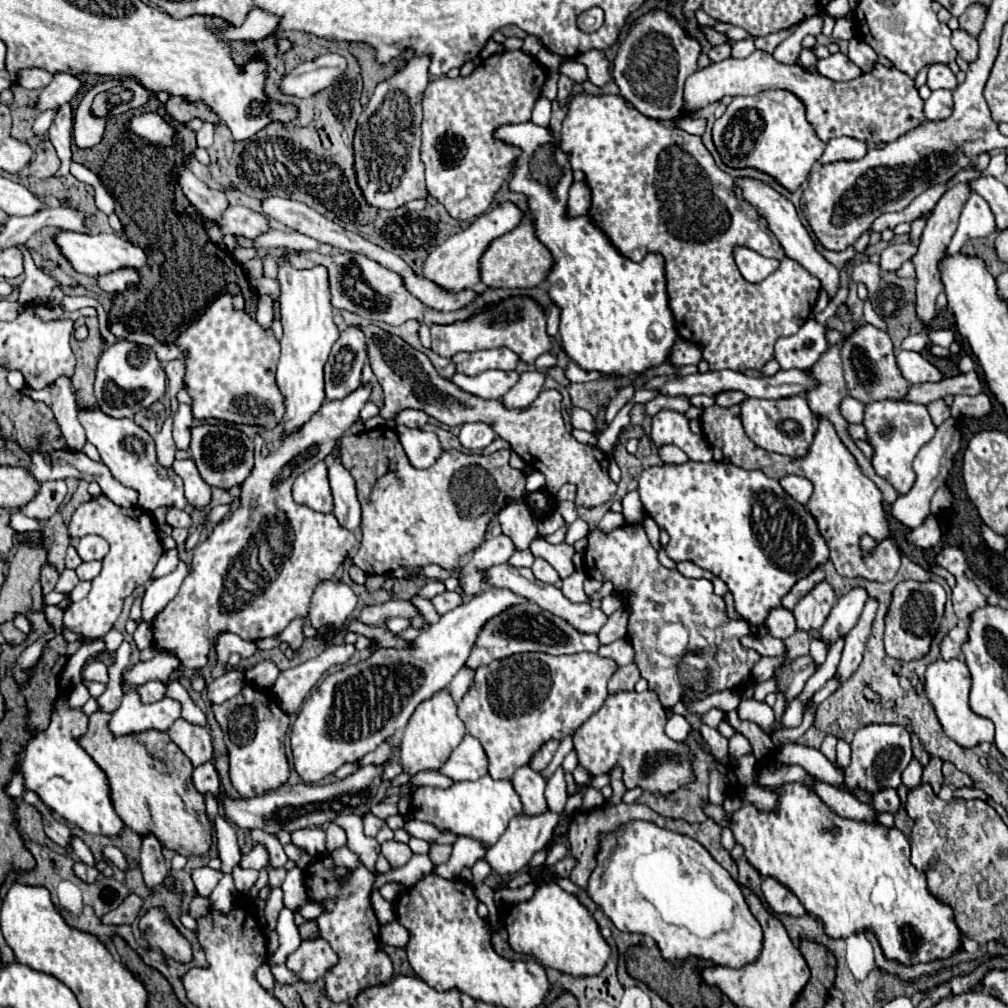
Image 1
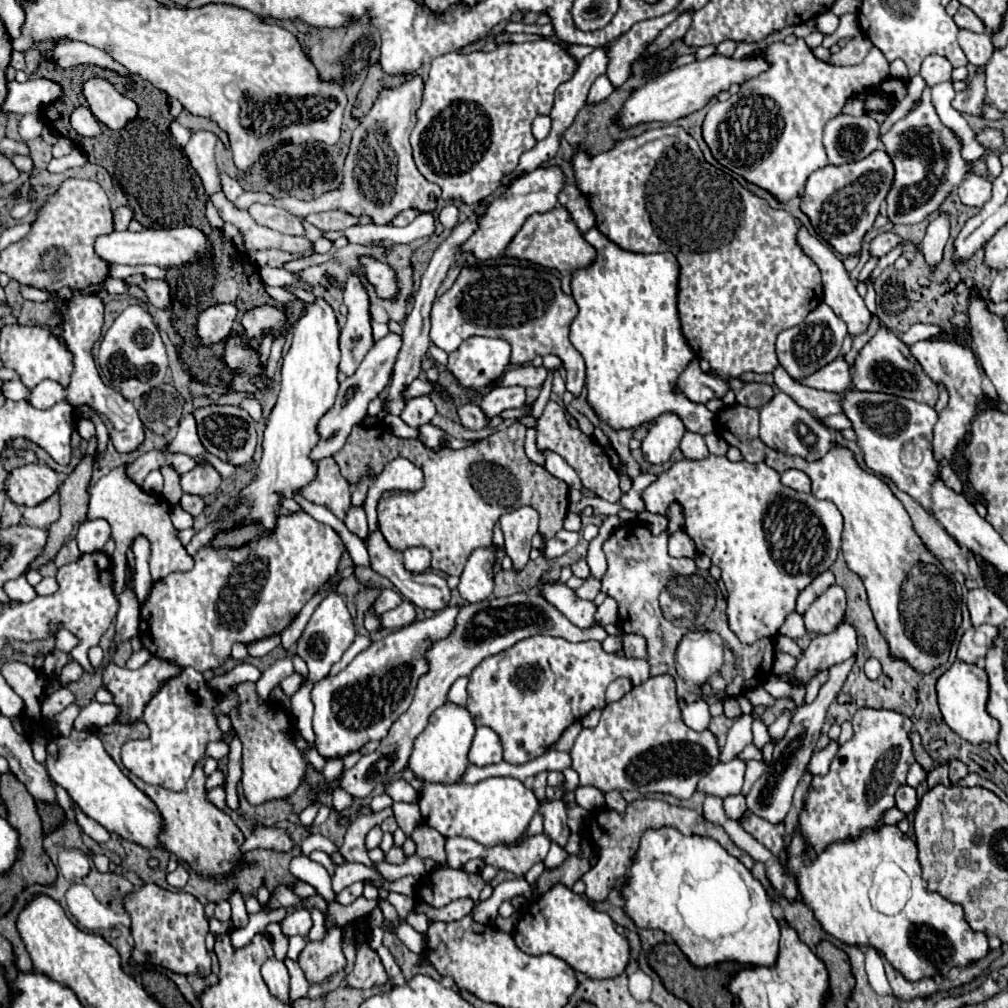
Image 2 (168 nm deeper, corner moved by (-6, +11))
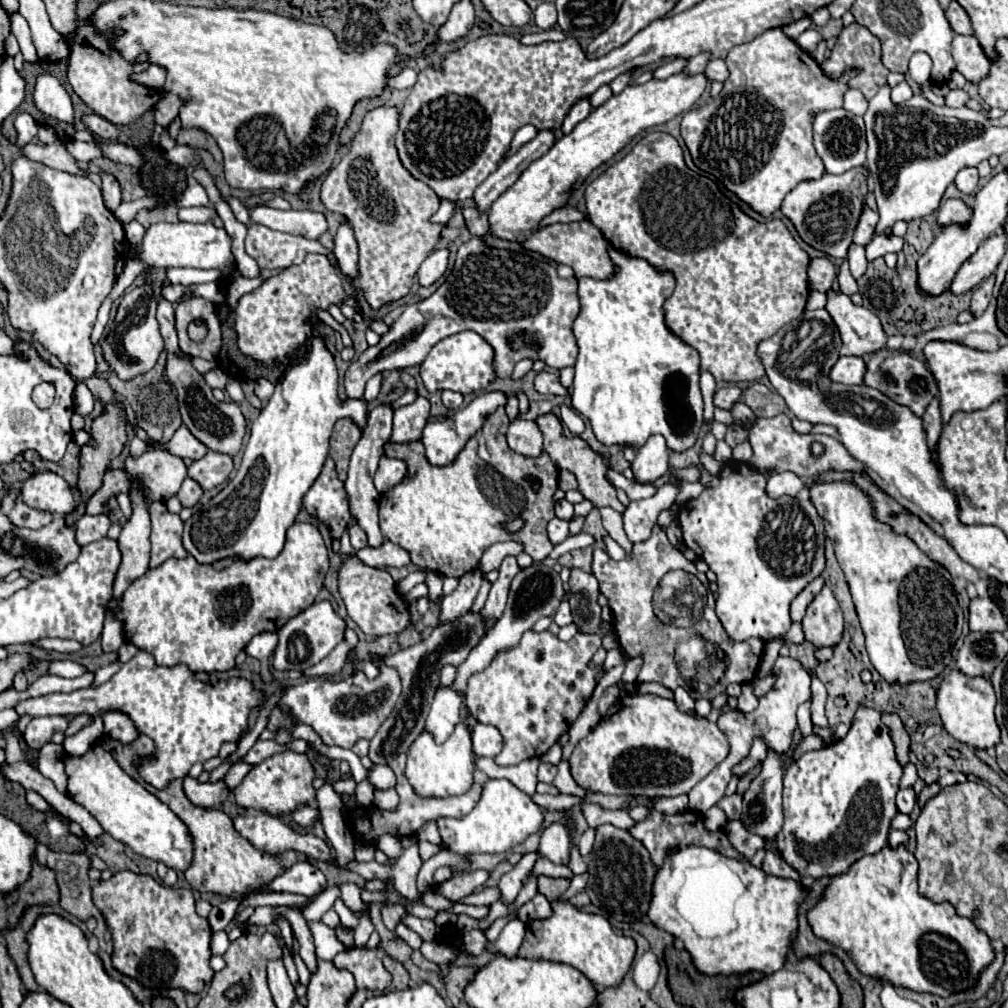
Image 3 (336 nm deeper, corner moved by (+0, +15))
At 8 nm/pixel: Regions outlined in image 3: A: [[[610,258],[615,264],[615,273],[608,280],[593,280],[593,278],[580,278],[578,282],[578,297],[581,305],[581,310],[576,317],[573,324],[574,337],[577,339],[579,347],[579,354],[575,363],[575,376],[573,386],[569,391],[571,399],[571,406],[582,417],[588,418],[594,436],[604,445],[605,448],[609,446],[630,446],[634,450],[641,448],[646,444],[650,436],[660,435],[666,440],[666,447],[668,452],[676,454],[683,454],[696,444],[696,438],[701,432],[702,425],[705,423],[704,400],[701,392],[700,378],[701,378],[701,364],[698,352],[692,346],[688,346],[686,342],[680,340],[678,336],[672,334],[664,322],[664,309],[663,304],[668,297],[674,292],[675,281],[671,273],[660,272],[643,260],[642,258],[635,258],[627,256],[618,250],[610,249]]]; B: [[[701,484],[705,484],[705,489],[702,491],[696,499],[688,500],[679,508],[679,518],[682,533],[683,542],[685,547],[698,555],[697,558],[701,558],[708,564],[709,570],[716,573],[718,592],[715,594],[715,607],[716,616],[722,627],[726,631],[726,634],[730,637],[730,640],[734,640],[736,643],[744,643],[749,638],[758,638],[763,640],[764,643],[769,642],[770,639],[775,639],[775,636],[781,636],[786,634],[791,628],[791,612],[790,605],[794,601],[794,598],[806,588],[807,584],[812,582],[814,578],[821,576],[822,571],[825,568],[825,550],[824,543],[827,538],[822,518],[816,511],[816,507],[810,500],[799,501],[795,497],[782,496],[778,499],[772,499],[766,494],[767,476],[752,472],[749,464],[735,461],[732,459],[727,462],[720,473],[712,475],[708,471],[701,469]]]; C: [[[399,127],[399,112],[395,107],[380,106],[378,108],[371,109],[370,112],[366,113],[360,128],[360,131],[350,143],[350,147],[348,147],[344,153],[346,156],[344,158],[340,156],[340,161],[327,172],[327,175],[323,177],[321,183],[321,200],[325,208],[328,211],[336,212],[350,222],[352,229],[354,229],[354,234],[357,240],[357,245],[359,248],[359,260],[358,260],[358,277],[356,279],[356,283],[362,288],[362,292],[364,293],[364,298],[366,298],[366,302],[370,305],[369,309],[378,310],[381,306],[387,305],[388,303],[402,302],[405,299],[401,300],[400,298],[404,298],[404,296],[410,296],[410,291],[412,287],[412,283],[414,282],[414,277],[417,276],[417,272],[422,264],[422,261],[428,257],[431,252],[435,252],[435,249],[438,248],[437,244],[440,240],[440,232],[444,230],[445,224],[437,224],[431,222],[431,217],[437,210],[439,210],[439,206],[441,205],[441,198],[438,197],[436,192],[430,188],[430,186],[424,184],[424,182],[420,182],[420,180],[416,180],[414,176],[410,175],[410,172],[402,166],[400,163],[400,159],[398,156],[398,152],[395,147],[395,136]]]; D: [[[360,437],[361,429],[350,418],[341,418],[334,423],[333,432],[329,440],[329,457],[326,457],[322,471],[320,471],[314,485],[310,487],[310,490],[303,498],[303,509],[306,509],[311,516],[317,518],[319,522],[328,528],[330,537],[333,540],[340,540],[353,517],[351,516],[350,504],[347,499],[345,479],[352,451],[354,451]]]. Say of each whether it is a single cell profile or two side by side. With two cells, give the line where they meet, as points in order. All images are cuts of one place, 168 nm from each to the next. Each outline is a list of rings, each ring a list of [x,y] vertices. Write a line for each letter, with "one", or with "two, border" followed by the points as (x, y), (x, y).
A: one
B: one
C: one
D: two, border (329, 456), (334, 463), (337, 477), (344, 481)

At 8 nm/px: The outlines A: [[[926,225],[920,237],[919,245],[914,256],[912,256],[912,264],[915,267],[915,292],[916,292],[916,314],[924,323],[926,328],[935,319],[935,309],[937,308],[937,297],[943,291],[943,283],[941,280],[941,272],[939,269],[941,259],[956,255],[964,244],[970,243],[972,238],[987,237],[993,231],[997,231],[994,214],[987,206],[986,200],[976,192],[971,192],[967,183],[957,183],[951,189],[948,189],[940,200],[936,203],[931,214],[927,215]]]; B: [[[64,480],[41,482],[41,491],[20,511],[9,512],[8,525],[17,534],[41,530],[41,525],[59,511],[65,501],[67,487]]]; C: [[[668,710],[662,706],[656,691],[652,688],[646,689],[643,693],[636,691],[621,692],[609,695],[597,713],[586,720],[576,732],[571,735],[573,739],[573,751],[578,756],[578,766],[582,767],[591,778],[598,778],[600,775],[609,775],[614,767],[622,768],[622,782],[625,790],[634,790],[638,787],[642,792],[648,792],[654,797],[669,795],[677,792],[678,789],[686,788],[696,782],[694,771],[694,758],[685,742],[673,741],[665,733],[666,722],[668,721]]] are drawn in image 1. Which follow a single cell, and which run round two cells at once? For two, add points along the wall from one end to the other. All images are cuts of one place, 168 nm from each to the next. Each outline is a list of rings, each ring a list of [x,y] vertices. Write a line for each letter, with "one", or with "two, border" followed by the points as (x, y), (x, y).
A: two, border (971, 192), (965, 198), (958, 212), (957, 226), (943, 253), (945, 256)
B: two, border (20, 509), (26, 517), (33, 518), (41, 523)
C: one

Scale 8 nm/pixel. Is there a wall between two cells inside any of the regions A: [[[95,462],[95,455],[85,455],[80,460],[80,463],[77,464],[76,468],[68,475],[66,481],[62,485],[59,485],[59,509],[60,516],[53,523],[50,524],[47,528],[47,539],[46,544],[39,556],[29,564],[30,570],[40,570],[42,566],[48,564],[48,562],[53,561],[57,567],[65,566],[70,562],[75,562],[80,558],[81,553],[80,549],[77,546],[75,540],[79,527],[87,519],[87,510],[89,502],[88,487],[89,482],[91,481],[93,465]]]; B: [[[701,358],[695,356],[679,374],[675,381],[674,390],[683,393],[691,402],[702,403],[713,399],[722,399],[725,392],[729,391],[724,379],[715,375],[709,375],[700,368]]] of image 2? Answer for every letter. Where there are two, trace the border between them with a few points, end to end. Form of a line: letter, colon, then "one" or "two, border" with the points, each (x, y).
A: two, border (74, 539), (70, 539), (55, 554), (52, 558), (53, 560)
B: one

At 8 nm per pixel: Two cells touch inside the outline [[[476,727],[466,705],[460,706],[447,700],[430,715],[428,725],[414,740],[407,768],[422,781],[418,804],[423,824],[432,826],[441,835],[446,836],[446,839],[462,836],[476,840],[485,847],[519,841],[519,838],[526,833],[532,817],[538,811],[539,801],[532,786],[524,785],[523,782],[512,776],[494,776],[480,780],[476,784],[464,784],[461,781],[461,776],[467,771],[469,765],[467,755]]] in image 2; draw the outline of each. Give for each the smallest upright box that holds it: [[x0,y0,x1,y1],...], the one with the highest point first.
[[407,700,476,783],[418,776,539,847]]

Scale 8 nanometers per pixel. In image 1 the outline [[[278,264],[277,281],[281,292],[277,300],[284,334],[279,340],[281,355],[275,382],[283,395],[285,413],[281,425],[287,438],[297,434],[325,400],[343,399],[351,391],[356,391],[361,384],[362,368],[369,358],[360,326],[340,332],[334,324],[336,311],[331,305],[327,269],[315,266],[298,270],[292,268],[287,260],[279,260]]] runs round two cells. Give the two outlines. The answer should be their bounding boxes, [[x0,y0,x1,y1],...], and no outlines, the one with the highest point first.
[[275,260,341,438],[324,327,368,400]]

